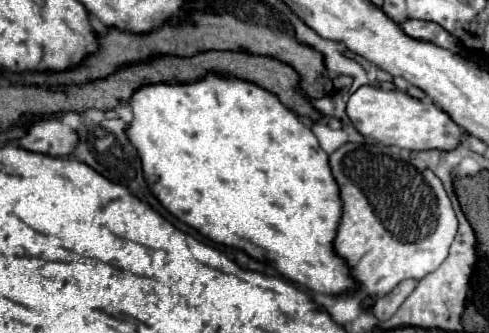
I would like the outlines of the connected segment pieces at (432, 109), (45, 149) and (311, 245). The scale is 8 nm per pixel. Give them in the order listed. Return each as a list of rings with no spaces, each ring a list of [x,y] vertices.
[[[361,86],[349,96],[345,112],[359,134],[373,138],[385,146],[397,146],[405,150],[453,150],[465,132],[433,102],[421,102],[426,94],[419,88],[412,86],[408,94],[410,96],[399,90]]]
[[[57,118],[35,120],[17,144],[29,152],[49,154],[49,156],[69,156],[77,146],[77,132]]]
[[[209,72],[195,82],[143,84],[131,94],[129,106],[131,106],[131,112],[133,112],[133,122],[125,128],[125,134],[129,136],[129,142],[137,148],[137,152],[141,156],[141,166],[143,166],[145,182],[147,182],[149,190],[153,192],[153,196],[161,202],[161,206],[167,212],[171,212],[175,218],[179,218],[187,226],[193,226],[195,230],[199,230],[203,236],[207,236],[215,244],[241,248],[251,258],[255,258],[263,264],[271,264],[283,278],[299,282],[299,284],[303,284],[303,286],[307,286],[315,292],[321,292],[321,294],[327,294],[327,296],[341,296],[341,294],[347,294],[347,292],[357,288],[357,282],[349,274],[349,266],[333,250],[333,240],[335,240],[337,224],[339,224],[339,218],[341,218],[341,198],[339,198],[337,182],[331,176],[329,156],[321,150],[321,146],[319,146],[315,134],[311,132],[311,128],[305,126],[289,108],[285,108],[275,94],[271,94],[271,92],[263,90],[261,86],[257,86],[253,82],[247,82],[247,80],[239,80],[235,76],[221,76],[221,74]]]

